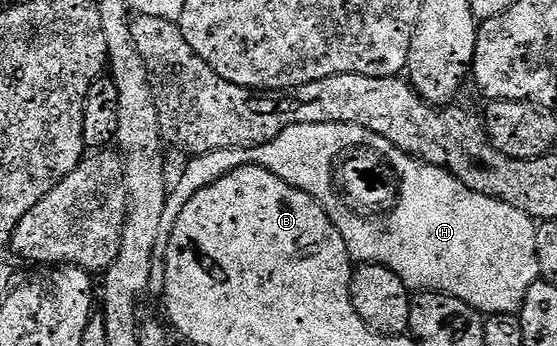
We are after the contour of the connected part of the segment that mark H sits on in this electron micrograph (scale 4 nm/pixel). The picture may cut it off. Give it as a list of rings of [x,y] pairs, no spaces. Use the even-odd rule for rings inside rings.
[[[304,123],[303,125],[290,125],[284,131],[280,131],[280,135],[276,135],[276,139],[272,139],[263,145],[257,145],[251,149],[229,149],[228,151],[208,151],[200,153],[189,158],[190,161],[186,165],[186,170],[178,177],[178,182],[173,182],[172,188],[166,195],[166,206],[164,207],[164,219],[160,219],[160,239],[156,239],[156,251],[152,259],[152,275],[150,276],[150,287],[148,290],[149,296],[161,298],[164,294],[164,271],[166,270],[166,248],[168,247],[168,239],[174,230],[176,219],[180,219],[180,211],[184,211],[184,207],[188,207],[188,199],[192,199],[192,195],[200,195],[200,191],[204,191],[204,187],[212,187],[212,183],[216,183],[216,179],[224,179],[224,175],[228,175],[232,171],[236,171],[245,165],[259,165],[268,171],[272,171],[272,175],[276,175],[280,179],[284,179],[284,183],[288,183],[292,187],[296,187],[300,191],[304,191],[308,195],[312,195],[312,199],[316,199],[316,203],[320,203],[320,207],[324,207],[326,214],[332,219],[332,223],[336,227],[336,231],[340,231],[340,235],[344,239],[344,247],[348,247],[348,255],[351,262],[361,263],[364,265],[383,265],[388,267],[388,271],[392,271],[399,279],[406,284],[406,288],[411,291],[425,291],[436,293],[447,293],[450,297],[463,300],[468,303],[473,309],[477,309],[482,315],[492,313],[518,313],[521,310],[525,293],[530,287],[539,280],[540,274],[538,271],[538,252],[536,251],[536,228],[535,218],[530,217],[524,211],[516,211],[516,207],[508,207],[508,203],[500,203],[491,197],[480,195],[476,191],[472,191],[468,187],[464,187],[464,183],[460,183],[460,179],[456,179],[448,171],[444,171],[435,165],[429,165],[423,161],[418,161],[414,157],[409,157],[404,151],[395,149],[390,146],[388,139],[384,139],[380,135],[376,135],[367,129],[361,129],[355,125],[337,125],[336,123]],[[368,147],[374,147],[380,155],[386,157],[397,157],[400,159],[400,189],[406,189],[406,195],[400,195],[400,203],[396,205],[399,212],[395,216],[388,219],[378,219],[378,223],[372,221],[368,223],[368,209],[364,209],[364,165],[352,165],[352,157],[356,157],[358,161],[364,159],[364,151]]]

